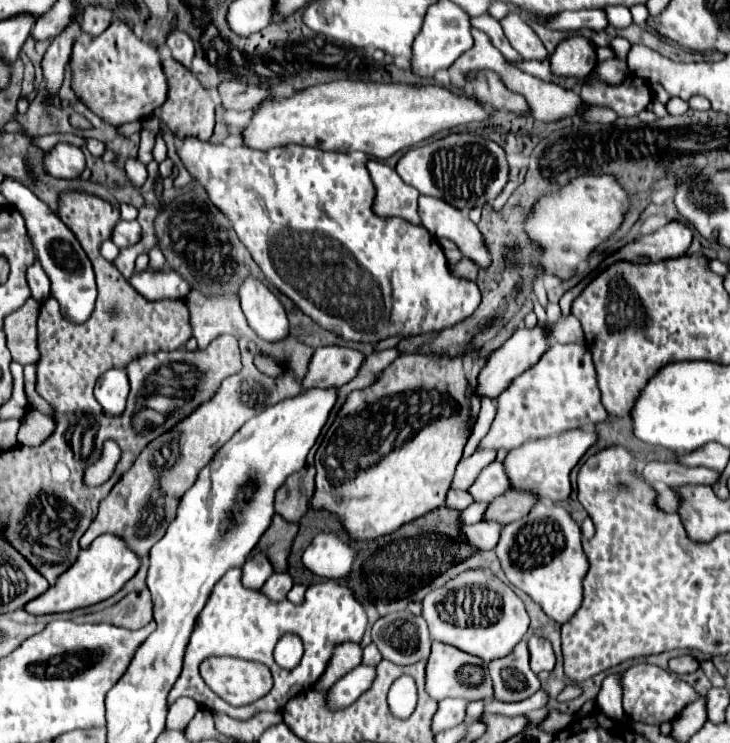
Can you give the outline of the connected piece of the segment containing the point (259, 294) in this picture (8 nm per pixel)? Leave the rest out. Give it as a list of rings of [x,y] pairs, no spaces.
[[[247,278],[241,286],[239,300],[249,326],[253,328],[253,332],[257,332],[261,340],[281,342],[289,336],[285,308],[259,280]]]

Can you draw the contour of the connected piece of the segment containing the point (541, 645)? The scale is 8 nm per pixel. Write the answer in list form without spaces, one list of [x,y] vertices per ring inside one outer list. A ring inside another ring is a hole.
[[[529,638],[529,654],[531,654],[531,668],[535,674],[551,672],[555,666],[555,654],[549,640],[543,638]]]

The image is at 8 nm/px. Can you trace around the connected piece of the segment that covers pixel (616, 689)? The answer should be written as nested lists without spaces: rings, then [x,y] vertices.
[[[611,674],[603,680],[601,692],[597,694],[597,704],[613,720],[623,722],[627,718],[621,706],[621,674]]]

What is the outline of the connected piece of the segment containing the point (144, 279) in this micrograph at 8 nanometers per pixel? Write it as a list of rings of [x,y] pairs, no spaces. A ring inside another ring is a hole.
[[[173,270],[167,272],[139,272],[133,274],[133,278],[129,280],[131,286],[145,298],[149,300],[177,300],[177,298],[185,298],[189,294],[189,284]]]

